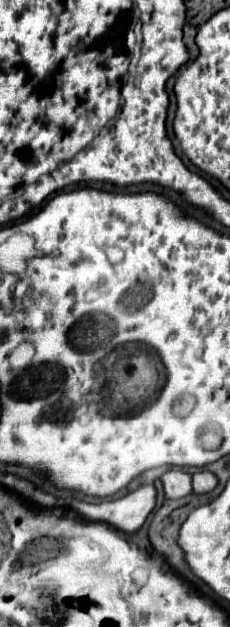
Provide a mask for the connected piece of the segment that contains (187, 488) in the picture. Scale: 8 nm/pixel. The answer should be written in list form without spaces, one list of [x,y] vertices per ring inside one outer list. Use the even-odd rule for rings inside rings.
[[[171,469],[161,477],[167,499],[183,499],[191,495],[191,475],[179,469]]]

